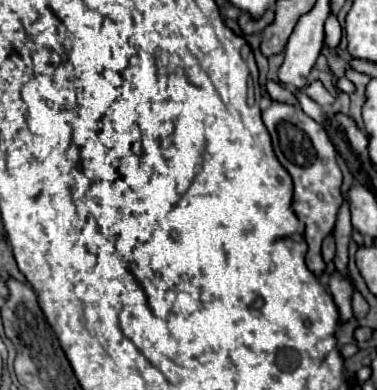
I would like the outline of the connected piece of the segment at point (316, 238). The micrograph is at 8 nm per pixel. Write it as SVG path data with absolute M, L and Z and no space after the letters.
M271 101L271 105L263 111L263 123L271 135L275 155L279 163L287 169L293 179L293 211L299 221L305 223L305 241L309 245L305 263L309 271L321 277L325 263L321 259L321 243L333 231L339 207L343 203L341 197L341 169L337 165L337 151L329 141L323 125L307 117L297 105Z

